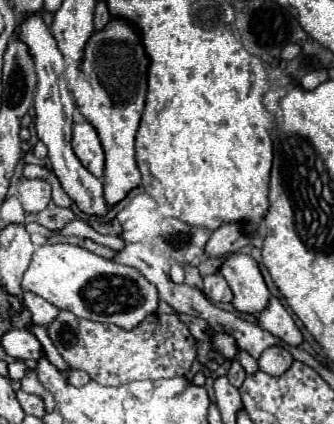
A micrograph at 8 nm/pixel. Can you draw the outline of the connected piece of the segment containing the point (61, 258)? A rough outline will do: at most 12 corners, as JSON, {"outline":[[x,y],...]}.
{"outline":[[38,246],[22,288],[78,318],[136,328],[158,310],[136,268]]}

